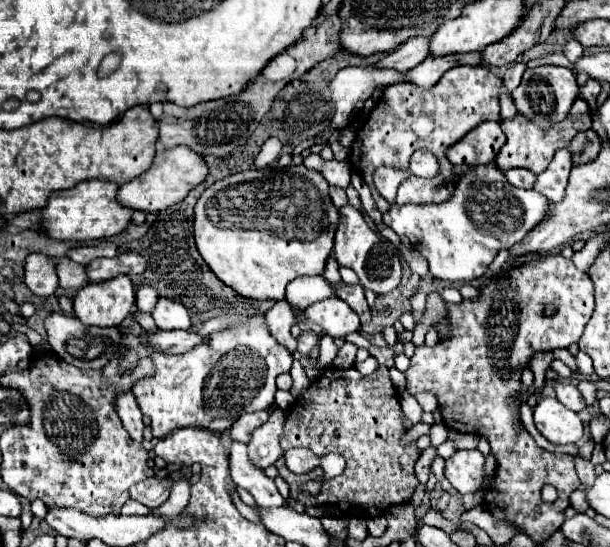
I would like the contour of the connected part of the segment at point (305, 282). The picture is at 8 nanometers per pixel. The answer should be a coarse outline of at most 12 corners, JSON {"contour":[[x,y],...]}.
{"contour":[[301,276],[287,285],[285,299],[299,308],[297,322],[307,306],[333,290],[323,276]]}

